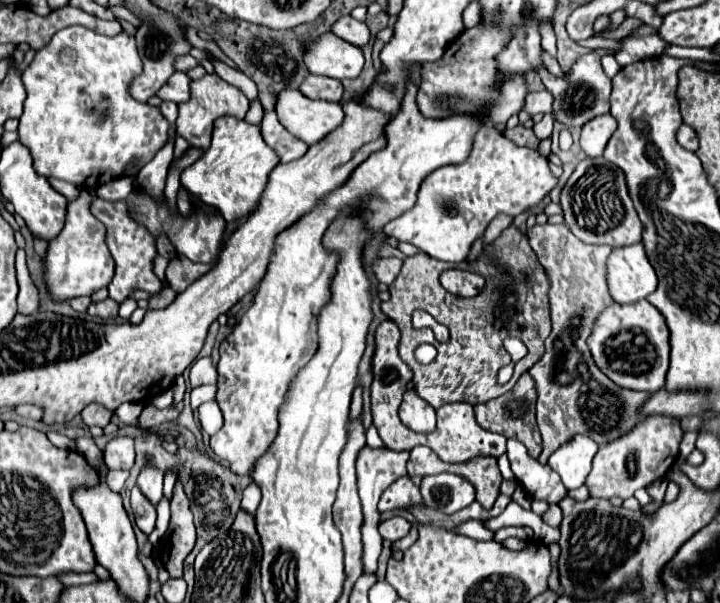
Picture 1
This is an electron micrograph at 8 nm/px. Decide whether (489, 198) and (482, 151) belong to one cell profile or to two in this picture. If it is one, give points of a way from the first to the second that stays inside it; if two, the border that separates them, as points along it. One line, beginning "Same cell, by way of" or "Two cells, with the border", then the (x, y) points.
Same cell, by way of (483, 192)

